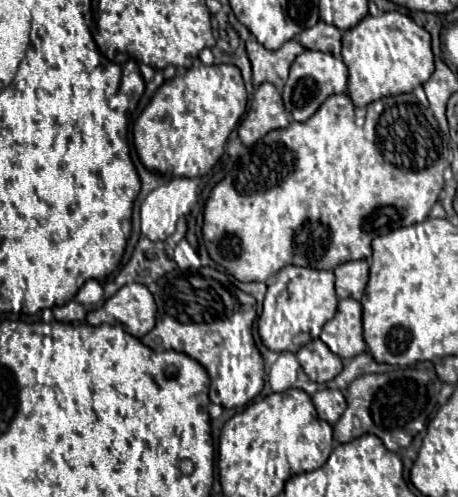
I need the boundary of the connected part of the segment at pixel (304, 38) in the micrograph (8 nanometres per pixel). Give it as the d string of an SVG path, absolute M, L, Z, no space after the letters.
M319 20L313 28L305 30L297 40L307 50L331 52L333 56L341 58L341 30L331 26L331 24L325 24L323 20Z

